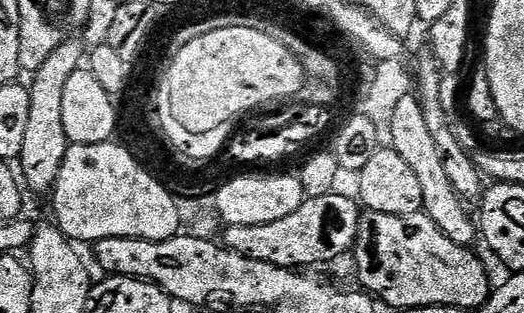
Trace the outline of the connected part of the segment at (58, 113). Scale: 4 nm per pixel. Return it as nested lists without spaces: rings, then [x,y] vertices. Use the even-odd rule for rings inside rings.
[[[72,37],[60,48],[56,48],[56,52],[52,52],[52,56],[48,56],[48,60],[44,60],[44,64],[40,64],[40,68],[33,71],[31,78],[34,79],[28,82],[30,111],[20,159],[20,165],[22,165],[20,178],[27,191],[35,190],[38,194],[44,193],[45,190],[46,193],[53,191],[56,180],[60,176],[60,164],[64,164],[68,145],[64,132],[64,87],[72,77],[72,72],[79,70],[84,62],[84,50],[82,54],[82,46],[78,41],[77,37]]]

